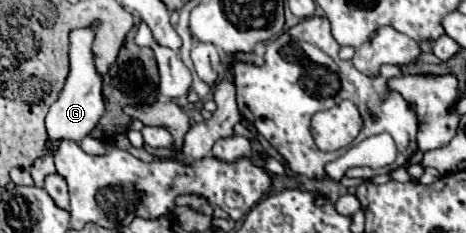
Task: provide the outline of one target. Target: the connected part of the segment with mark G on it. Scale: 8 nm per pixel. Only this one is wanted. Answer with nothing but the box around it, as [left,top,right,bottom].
[46,29,104,141]

